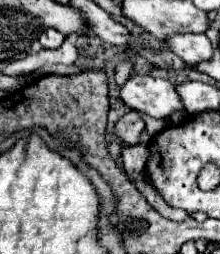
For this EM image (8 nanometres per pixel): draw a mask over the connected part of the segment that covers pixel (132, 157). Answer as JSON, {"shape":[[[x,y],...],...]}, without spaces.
{"shape":[[[149,144],[127,146],[123,150],[123,168],[125,172],[141,172],[149,160]]]}

